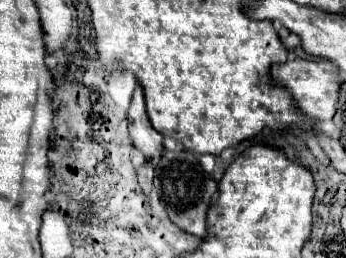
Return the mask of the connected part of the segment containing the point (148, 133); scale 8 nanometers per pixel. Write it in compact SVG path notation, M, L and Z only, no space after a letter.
M137 83L133 91L133 99L129 105L129 133L133 137L133 143L137 149L145 153L145 157L155 157L163 153L163 135L157 133L147 117L145 109L145 97L143 97L143 87Z

